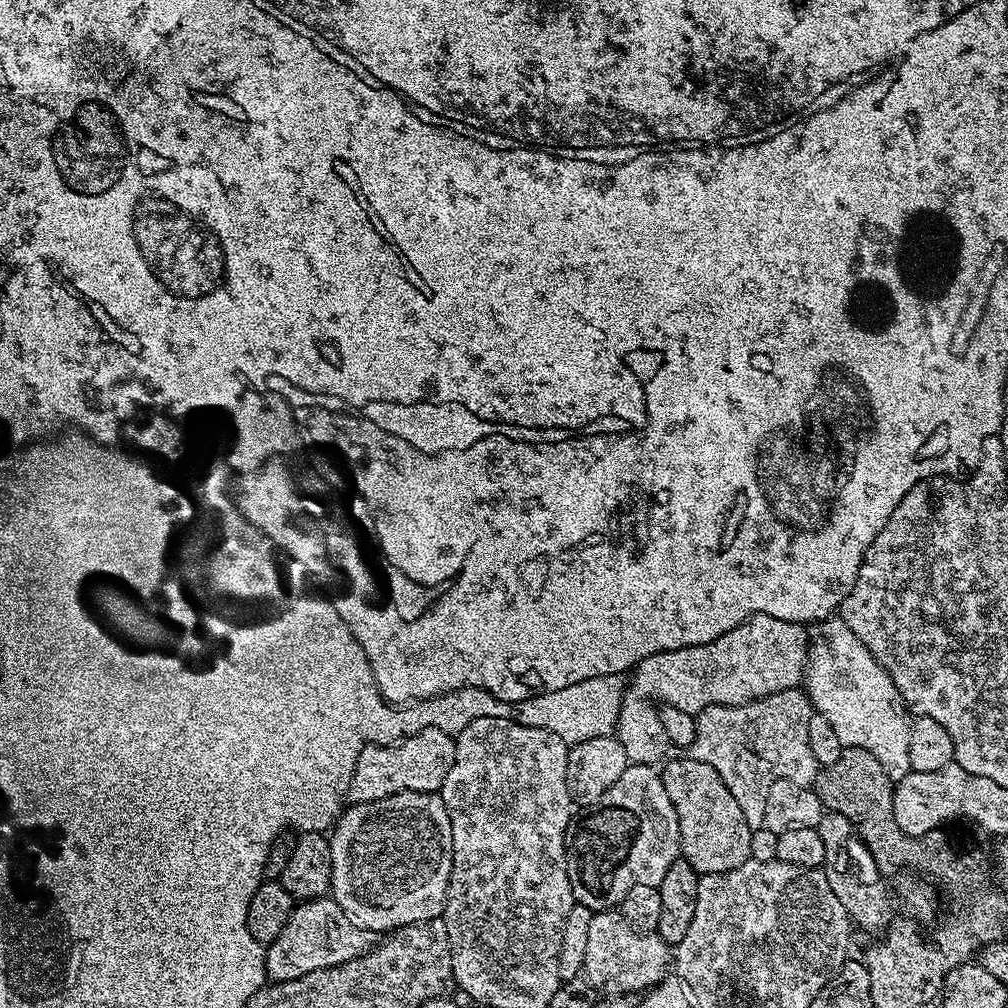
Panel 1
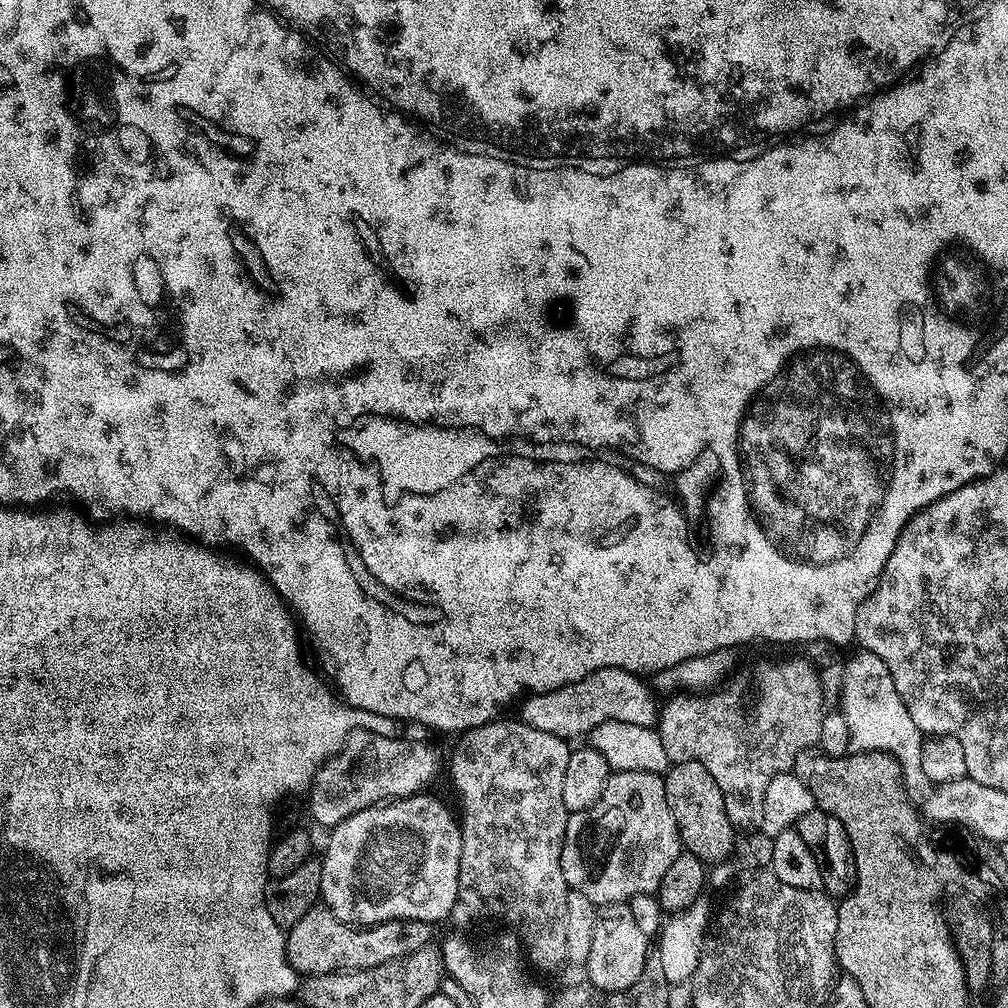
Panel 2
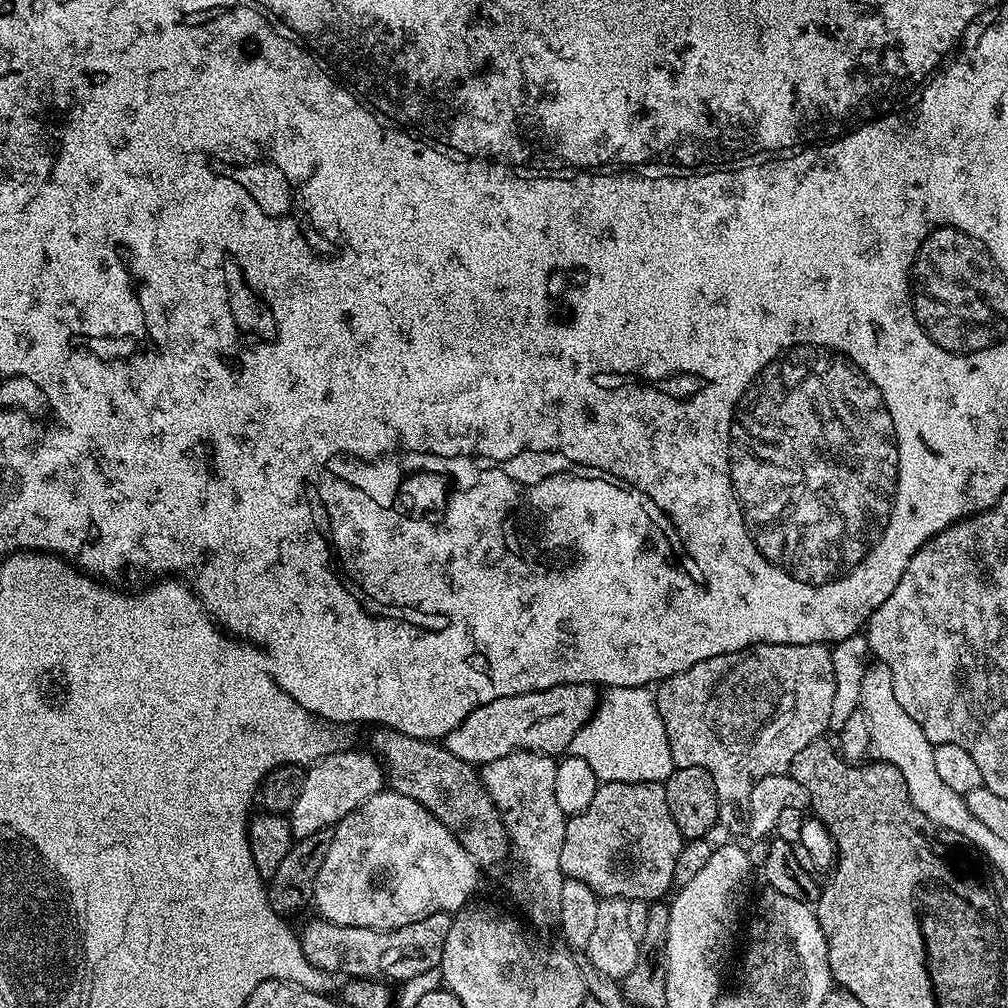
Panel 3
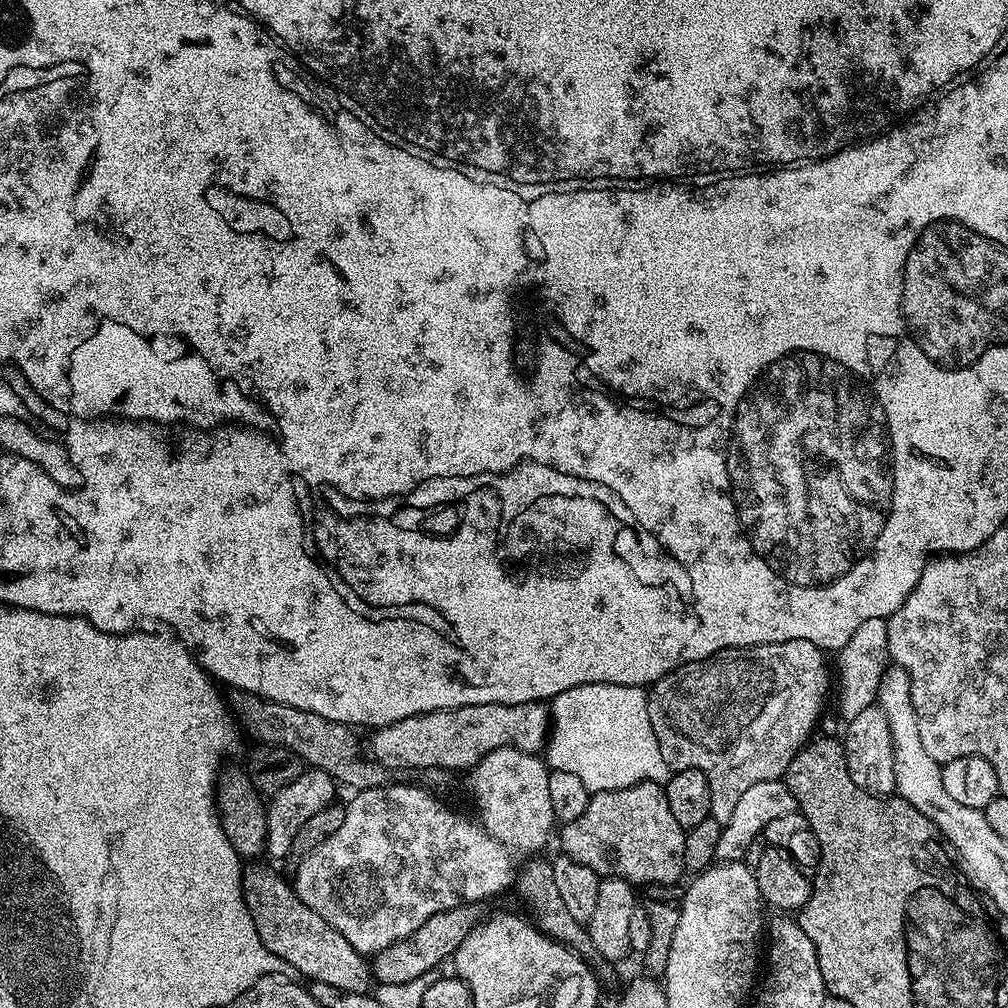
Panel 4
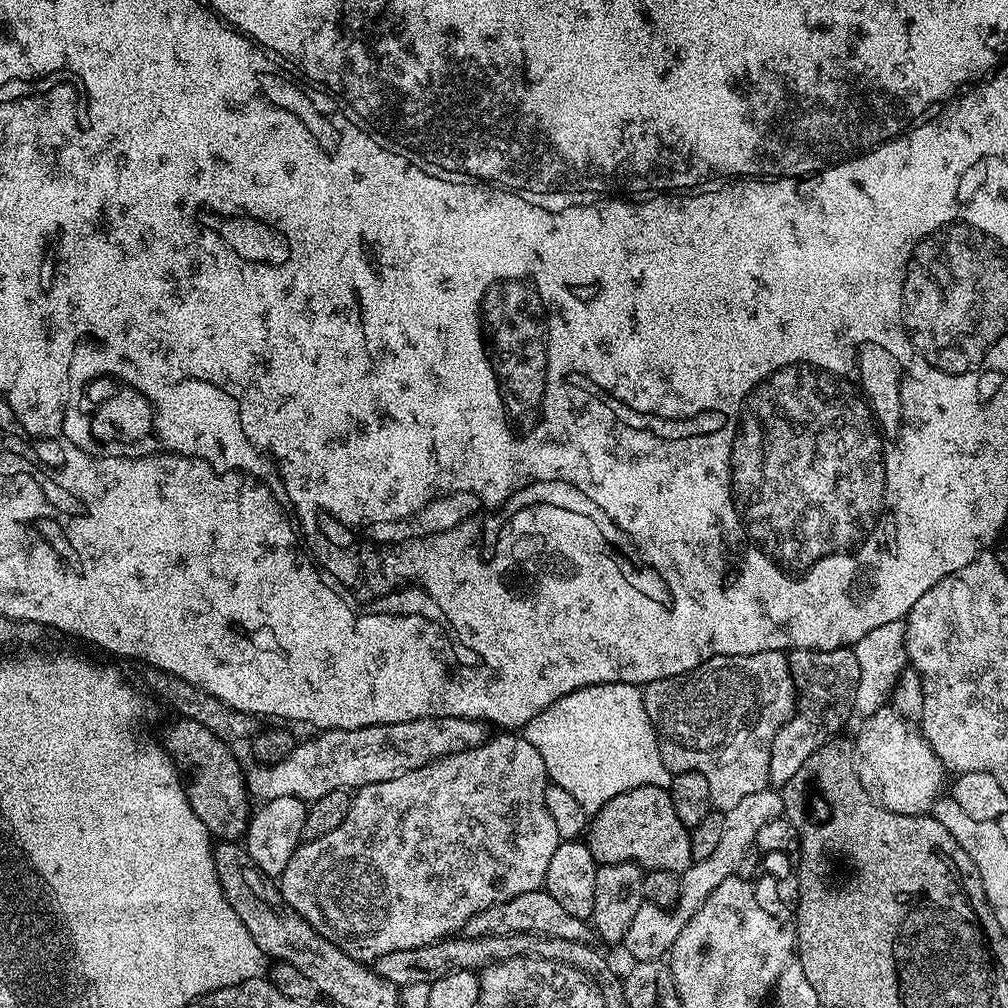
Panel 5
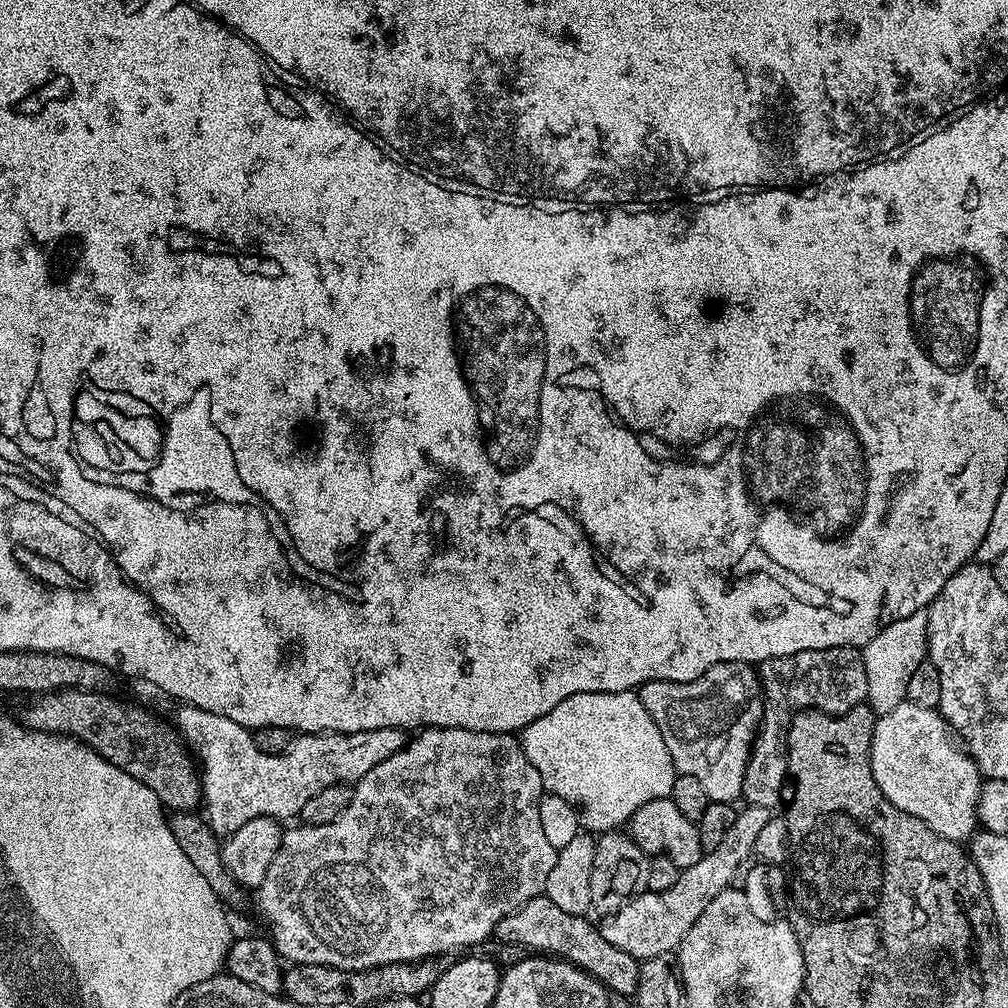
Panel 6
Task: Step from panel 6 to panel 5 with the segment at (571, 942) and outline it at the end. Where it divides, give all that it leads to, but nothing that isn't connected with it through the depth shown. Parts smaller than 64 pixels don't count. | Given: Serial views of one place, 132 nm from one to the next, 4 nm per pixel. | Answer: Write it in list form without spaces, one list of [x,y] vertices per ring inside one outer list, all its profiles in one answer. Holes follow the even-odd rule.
[[[535,888],[526,894],[518,894],[506,902],[498,902],[470,918],[464,924],[463,935],[470,938],[482,938],[483,936],[505,936],[506,934],[542,934],[556,938],[570,938],[571,940],[589,939],[590,928],[585,921],[574,918],[566,909],[550,898],[550,894],[543,888]]]

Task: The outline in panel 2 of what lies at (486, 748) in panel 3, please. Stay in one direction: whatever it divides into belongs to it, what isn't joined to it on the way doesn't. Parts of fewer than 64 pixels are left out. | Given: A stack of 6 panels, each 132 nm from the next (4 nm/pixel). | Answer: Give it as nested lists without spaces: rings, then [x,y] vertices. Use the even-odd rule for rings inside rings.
[[[621,668],[594,670],[578,682],[570,682],[549,692],[529,695],[519,705],[521,708],[518,716],[525,724],[534,726],[534,730],[546,730],[546,734],[554,734],[569,742],[575,741],[575,736],[587,737],[602,722],[611,720],[656,728],[662,708],[659,703],[656,705],[657,693],[640,680],[643,679],[637,673]]]

